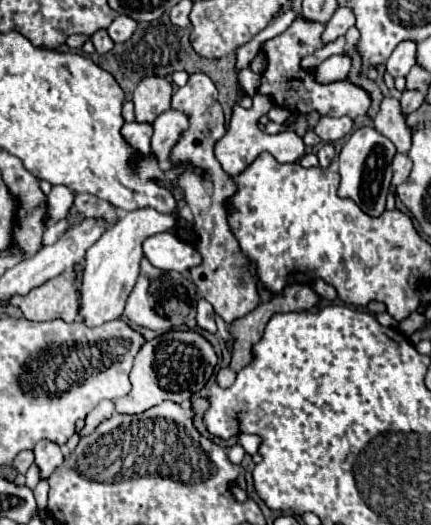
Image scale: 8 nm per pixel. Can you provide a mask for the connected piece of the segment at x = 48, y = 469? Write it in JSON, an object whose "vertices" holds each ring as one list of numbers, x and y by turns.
{"vertices":[[40,441,34,447,34,463,40,469,40,479,48,479,52,471,62,465,62,451,52,441]]}

